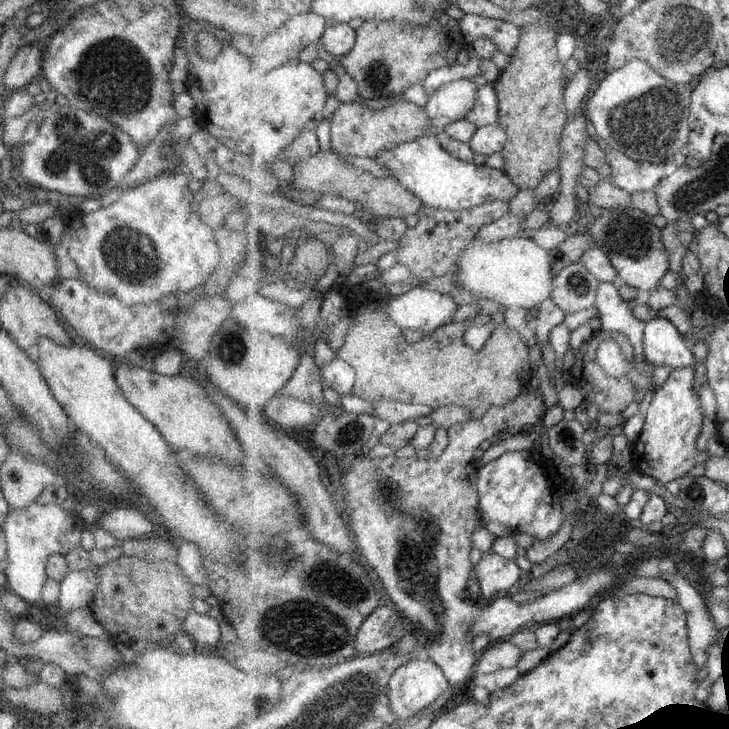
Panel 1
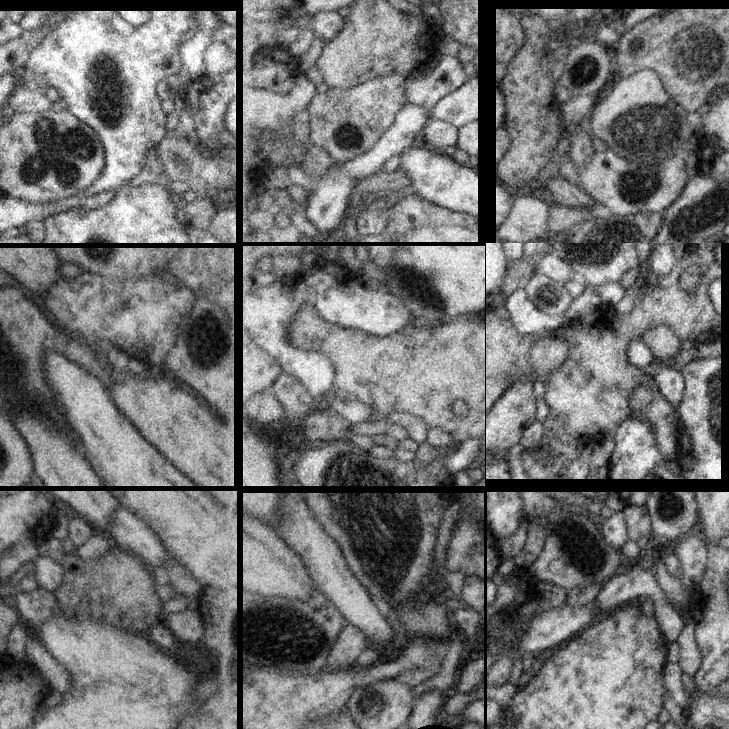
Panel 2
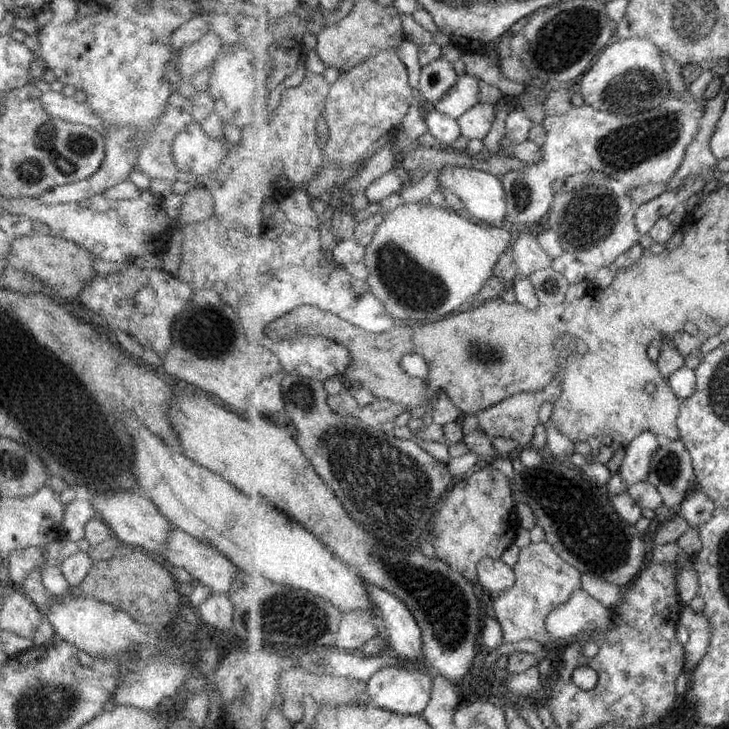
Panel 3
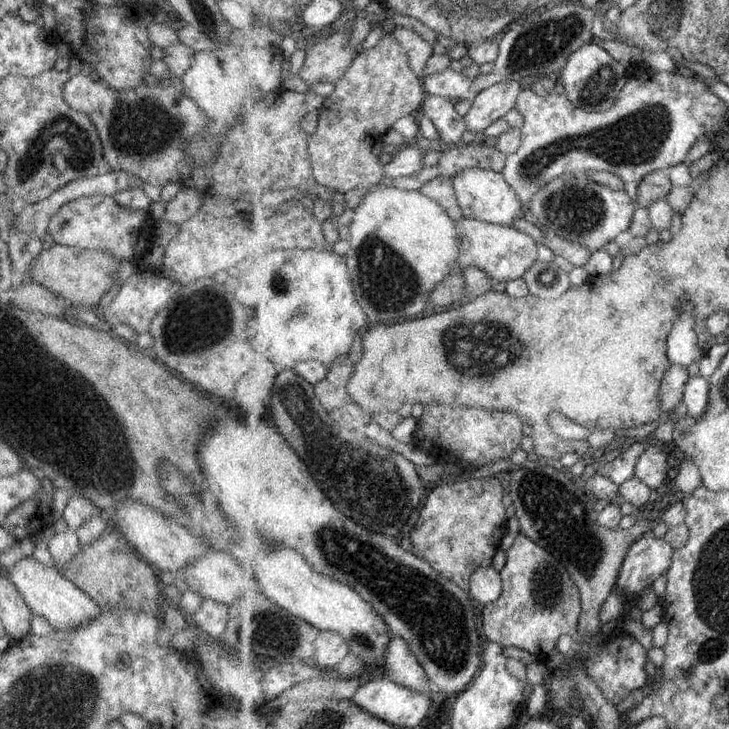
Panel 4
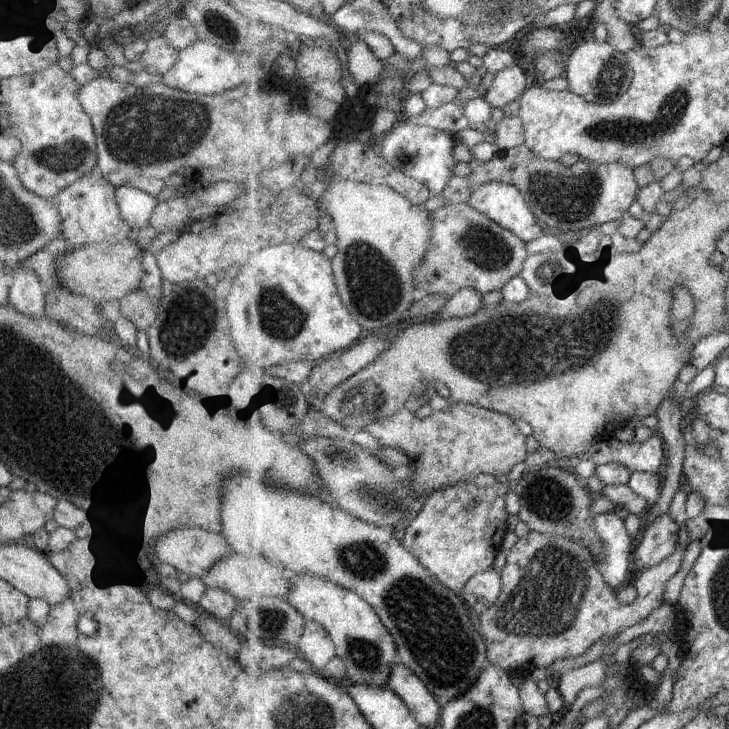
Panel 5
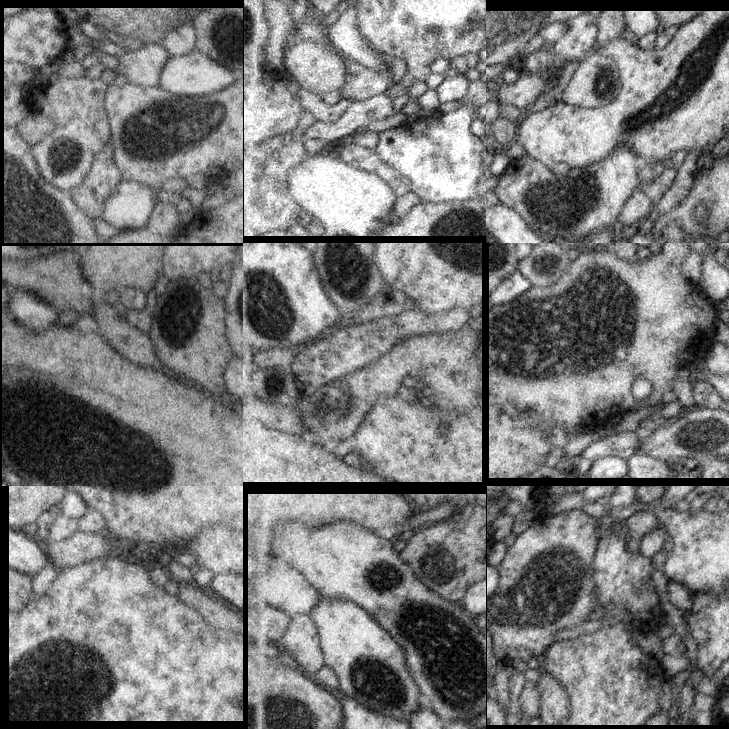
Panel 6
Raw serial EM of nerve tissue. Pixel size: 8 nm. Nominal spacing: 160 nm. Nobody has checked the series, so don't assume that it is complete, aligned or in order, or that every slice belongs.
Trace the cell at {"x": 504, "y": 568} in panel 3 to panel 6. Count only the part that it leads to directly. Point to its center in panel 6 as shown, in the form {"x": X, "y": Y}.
{"x": 481, "y": 598}

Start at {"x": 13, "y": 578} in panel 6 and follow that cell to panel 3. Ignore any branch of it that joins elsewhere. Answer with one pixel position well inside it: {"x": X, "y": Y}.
{"x": 19, "y": 616}

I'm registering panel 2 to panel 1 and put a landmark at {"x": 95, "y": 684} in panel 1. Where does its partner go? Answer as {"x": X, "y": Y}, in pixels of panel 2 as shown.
{"x": 61, "y": 679}

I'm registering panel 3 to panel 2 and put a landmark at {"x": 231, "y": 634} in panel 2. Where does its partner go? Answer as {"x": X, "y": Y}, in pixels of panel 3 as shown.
{"x": 259, "y": 621}

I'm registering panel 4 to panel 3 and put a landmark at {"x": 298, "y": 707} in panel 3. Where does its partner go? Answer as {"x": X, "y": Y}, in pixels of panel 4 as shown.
{"x": 290, "y": 724}

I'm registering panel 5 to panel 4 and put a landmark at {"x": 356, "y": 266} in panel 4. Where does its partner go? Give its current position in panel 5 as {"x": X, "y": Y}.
{"x": 353, "y": 269}

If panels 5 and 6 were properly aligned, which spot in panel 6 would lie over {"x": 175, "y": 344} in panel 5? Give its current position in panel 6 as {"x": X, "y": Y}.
{"x": 174, "y": 340}

